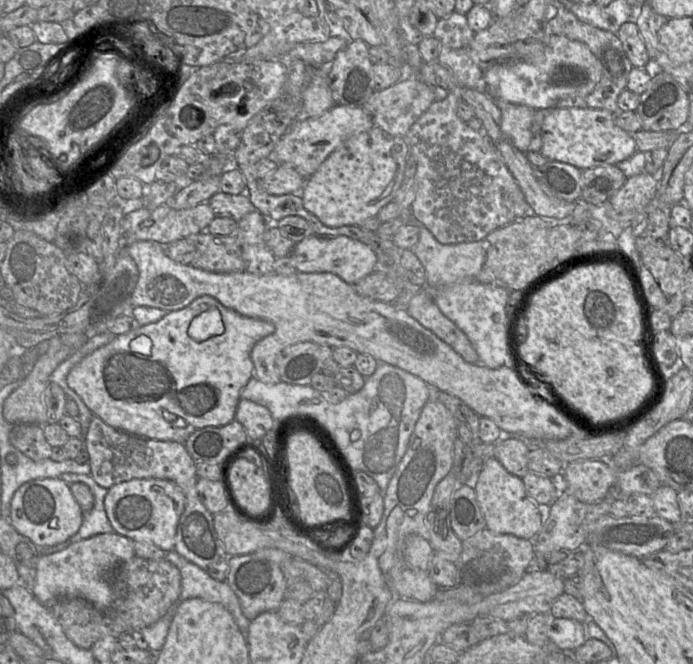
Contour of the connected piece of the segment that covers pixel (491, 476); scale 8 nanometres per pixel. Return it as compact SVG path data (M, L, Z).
M497 458L486 461L474 489L487 529L527 540L538 535L542 527L540 507L528 496L522 478L509 473Z

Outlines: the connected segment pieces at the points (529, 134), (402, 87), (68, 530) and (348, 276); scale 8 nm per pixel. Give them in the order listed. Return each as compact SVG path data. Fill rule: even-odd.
M493 98L501 111L501 130L503 135L520 151L529 150L533 137L540 134L542 121L547 110L513 104Z
M401 79L391 87L375 91L362 108L371 117L374 125L392 136L405 137L411 126L436 101L433 87L420 79Z
M60 478L36 479L23 484L11 500L8 518L21 535L38 547L51 547L64 542L80 528L84 513L73 497L70 486Z
M316 234L295 243L288 256L292 258L298 272L328 272L337 275L351 285L373 273L377 261L375 252L357 240L346 236L325 237Z

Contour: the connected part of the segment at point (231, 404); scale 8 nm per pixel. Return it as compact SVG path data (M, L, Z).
M203 295L196 298L185 308L167 312L157 322L139 326L125 334L116 335L108 344L96 349L76 364L67 376L67 384L80 396L92 413L101 418L106 424L139 437L185 443L188 437L198 429L209 426L224 426L235 419L236 409L241 399L241 390L252 377L255 377L254 365L250 356L251 350L259 340L273 331L274 325L271 322L241 315L223 306L215 298Z

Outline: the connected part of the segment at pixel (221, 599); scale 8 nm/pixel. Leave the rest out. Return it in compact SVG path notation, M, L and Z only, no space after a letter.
M175 550L167 551L165 559L174 564L181 574L181 592L178 602L191 598L202 598L221 604L231 613L247 639L251 621L243 615L238 597L226 581L213 579L206 571Z

